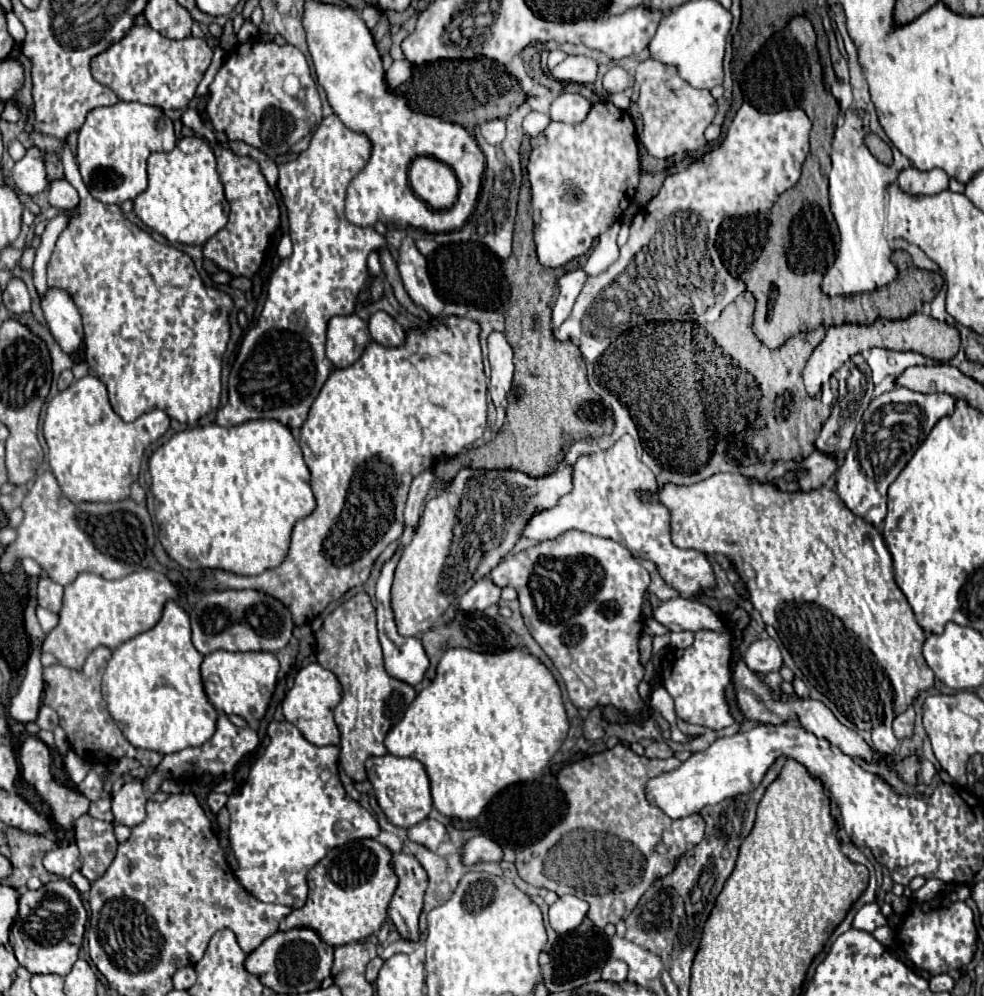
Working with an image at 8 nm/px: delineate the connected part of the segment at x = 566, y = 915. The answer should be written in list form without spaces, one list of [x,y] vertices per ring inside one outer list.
[[[562,895],[562,897],[558,897],[558,901],[554,905],[550,905],[548,921],[550,921],[550,927],[558,935],[564,935],[564,933],[576,929],[582,923],[582,919],[586,917],[586,913],[588,913],[586,901],[582,901],[580,897],[574,897],[574,895]]]

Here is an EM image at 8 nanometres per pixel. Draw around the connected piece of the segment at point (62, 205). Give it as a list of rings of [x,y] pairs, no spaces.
[[[58,179],[50,185],[50,191],[48,191],[48,203],[54,207],[54,209],[60,209],[60,211],[70,211],[70,209],[76,209],[78,207],[78,193],[76,189],[66,181],[66,179]]]

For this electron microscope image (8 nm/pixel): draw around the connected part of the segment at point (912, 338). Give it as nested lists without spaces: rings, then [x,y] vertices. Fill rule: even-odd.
[[[916,313],[910,315],[904,321],[886,321],[886,319],[878,319],[874,325],[840,325],[840,327],[830,327],[826,331],[824,341],[814,349],[812,357],[808,359],[806,367],[804,367],[804,385],[806,385],[806,393],[810,397],[814,397],[816,393],[820,393],[820,387],[832,377],[832,373],[836,373],[852,355],[856,353],[864,353],[868,349],[874,347],[884,347],[884,349],[892,349],[892,351],[916,351],[922,353],[924,357],[930,357],[938,363],[948,363],[950,359],[956,357],[958,349],[960,349],[960,335],[954,327],[936,321],[928,315]]]

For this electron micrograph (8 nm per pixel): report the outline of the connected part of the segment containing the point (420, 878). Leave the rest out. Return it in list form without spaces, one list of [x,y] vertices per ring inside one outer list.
[[[402,851],[392,853],[390,865],[398,875],[398,887],[392,895],[388,915],[404,939],[416,941],[420,937],[418,915],[422,911],[422,899],[428,885],[426,871],[414,855]]]

